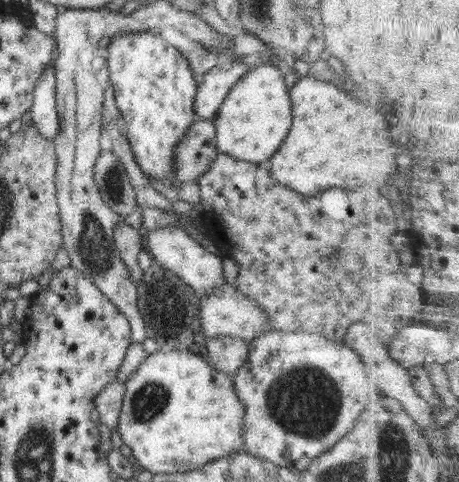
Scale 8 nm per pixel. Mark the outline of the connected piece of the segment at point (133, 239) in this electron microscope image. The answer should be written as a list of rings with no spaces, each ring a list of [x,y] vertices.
[[[123,219],[114,225],[113,233],[117,250],[120,251],[119,255],[130,273],[130,278],[135,285],[139,286],[139,281],[141,281],[141,277],[145,273],[137,264],[137,255],[142,250],[142,233],[125,223]]]

